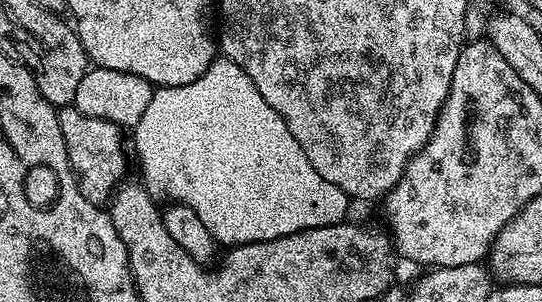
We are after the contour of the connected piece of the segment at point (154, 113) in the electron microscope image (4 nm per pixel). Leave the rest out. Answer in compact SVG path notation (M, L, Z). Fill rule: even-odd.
M224 56L215 57L214 62L204 72L204 76L192 80L192 84L157 87L152 100L148 100L148 108L144 108L144 116L140 116L140 120L132 127L132 134L134 134L134 146L138 149L138 158L142 161L143 176L141 175L141 177L144 179L145 185L155 191L158 189L160 193L168 194L169 199L183 202L188 208L192 208L192 212L196 212L196 216L200 216L204 228L208 228L208 232L212 232L215 242L219 244L231 247L243 246L249 242L267 242L301 230L336 226L339 222L347 221L346 213L352 206L351 199L347 198L343 190L336 188L336 184L328 184L328 180L324 180L324 176L320 176L320 172L316 172L316 168L312 168L308 156L304 156L304 148L300 148L296 136L292 136L292 132L288 132L288 124L284 124L284 120L278 115L276 108L272 108L272 104L268 104L268 100L264 100L264 96L260 96L260 92L256 92L256 84L252 84L252 80L248 80L248 76L244 76L241 68L232 64L232 60L228 60Z

